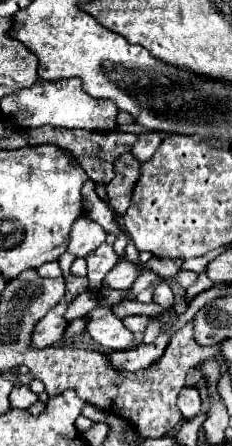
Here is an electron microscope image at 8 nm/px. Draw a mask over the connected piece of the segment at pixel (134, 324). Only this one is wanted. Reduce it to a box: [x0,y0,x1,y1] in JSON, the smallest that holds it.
[123,316,149,334]

